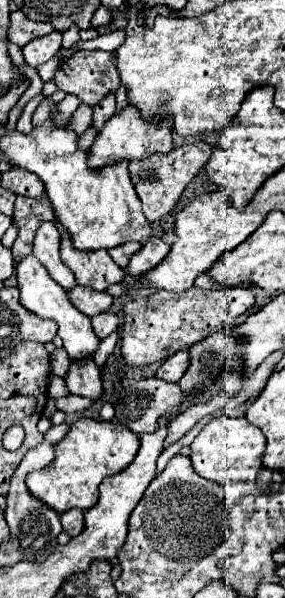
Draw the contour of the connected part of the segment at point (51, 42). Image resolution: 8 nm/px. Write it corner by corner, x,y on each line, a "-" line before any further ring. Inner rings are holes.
51,32
43,38
31,40
27,46
23,46
23,56
29,66
37,68
39,64
51,60
61,48
61,32

